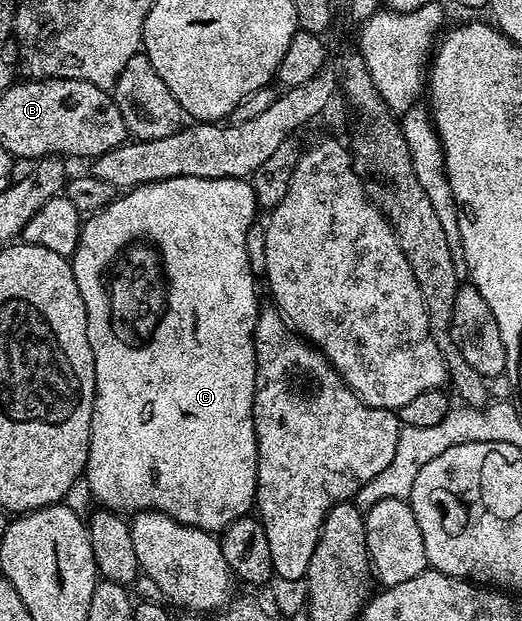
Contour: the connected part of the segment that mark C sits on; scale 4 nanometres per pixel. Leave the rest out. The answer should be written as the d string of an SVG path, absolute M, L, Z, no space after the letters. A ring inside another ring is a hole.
M166 178L163 181L148 182L136 185L129 191L115 197L108 207L98 213L91 213L82 222L82 231L78 234L78 245L74 248L72 264L76 275L76 287L80 287L80 299L84 299L84 311L88 323L88 343L92 347L94 356L94 370L96 371L96 387L94 388L94 410L92 411L92 427L90 428L90 446L86 460L86 477L91 487L93 500L103 509L111 510L123 515L133 515L139 511L153 511L166 513L185 525L203 529L205 533L221 534L233 521L247 516L255 508L258 495L258 444L254 430L254 388L256 387L256 351L254 350L254 328L258 322L260 304L258 293L254 290L254 277L250 274L250 253L246 250L246 240L250 237L250 224L254 221L254 213L258 209L258 200L254 197L254 187L249 180L243 178Z

